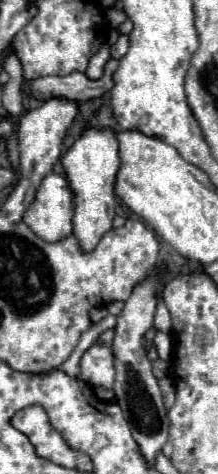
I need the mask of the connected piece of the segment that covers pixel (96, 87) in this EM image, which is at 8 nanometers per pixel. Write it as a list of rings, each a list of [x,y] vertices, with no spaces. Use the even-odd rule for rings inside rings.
[[[109,60],[105,64],[105,72],[101,80],[89,80],[83,72],[73,72],[69,76],[45,76],[27,82],[27,94],[33,100],[49,100],[49,98],[65,98],[71,102],[83,102],[91,98],[103,96],[107,90],[113,88],[113,72],[117,70],[119,62]]]

